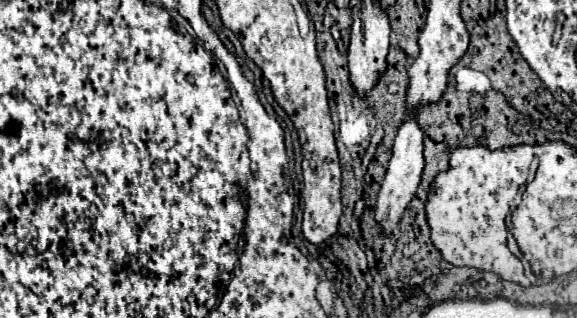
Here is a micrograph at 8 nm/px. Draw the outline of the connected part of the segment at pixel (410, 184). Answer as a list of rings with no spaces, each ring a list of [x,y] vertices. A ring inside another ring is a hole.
[[[414,114],[408,122],[404,122],[396,134],[394,140],[394,148],[392,148],[392,158],[388,164],[388,172],[386,178],[382,182],[378,200],[376,200],[376,222],[382,226],[382,230],[386,234],[394,234],[398,230],[398,222],[406,210],[406,206],[410,204],[410,200],[414,198],[418,184],[420,184],[420,176],[422,176],[422,168],[424,168],[424,156],[422,156],[422,132],[414,120]]]

